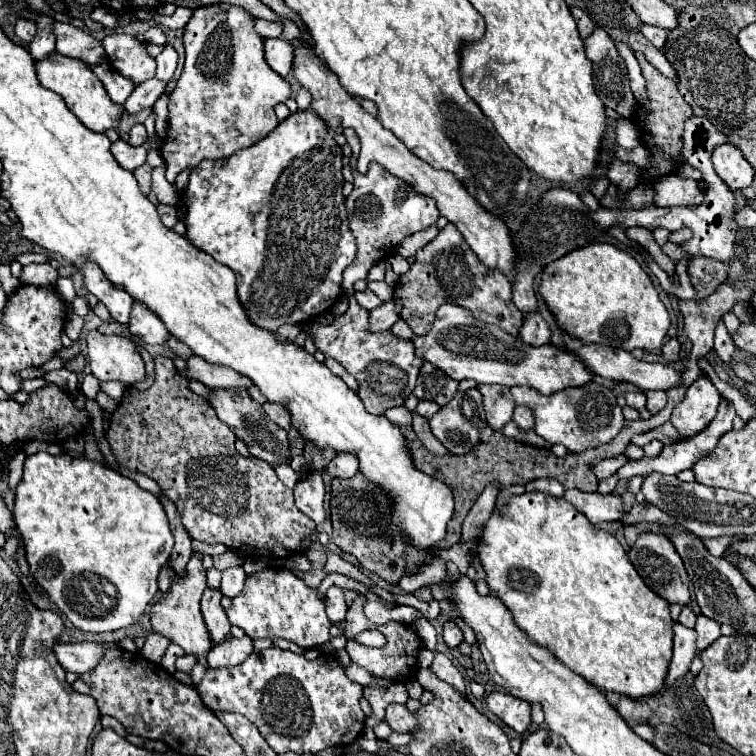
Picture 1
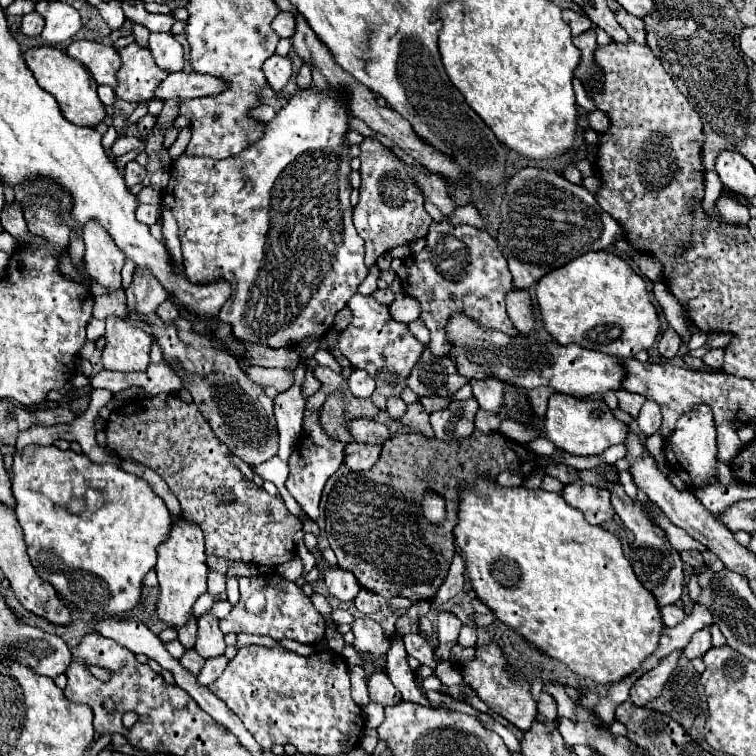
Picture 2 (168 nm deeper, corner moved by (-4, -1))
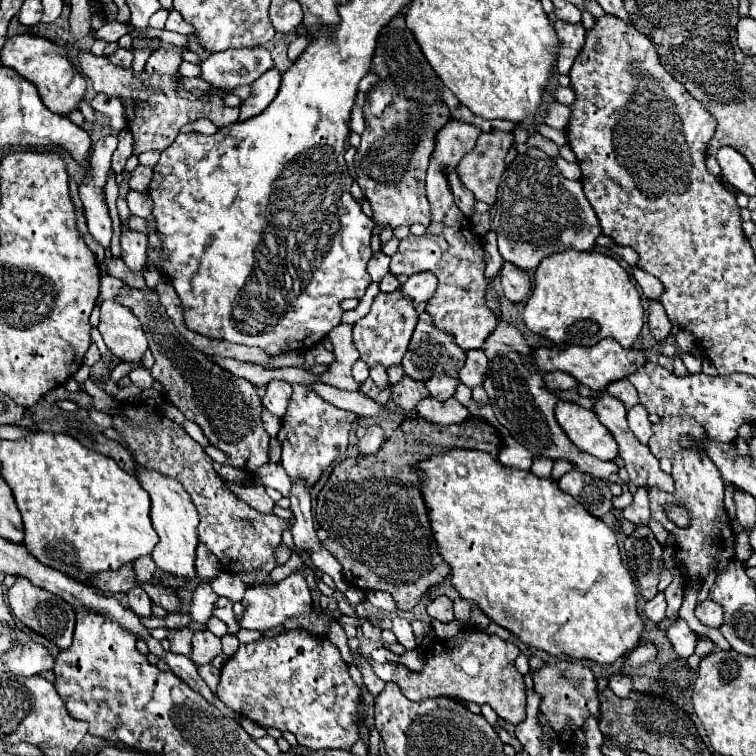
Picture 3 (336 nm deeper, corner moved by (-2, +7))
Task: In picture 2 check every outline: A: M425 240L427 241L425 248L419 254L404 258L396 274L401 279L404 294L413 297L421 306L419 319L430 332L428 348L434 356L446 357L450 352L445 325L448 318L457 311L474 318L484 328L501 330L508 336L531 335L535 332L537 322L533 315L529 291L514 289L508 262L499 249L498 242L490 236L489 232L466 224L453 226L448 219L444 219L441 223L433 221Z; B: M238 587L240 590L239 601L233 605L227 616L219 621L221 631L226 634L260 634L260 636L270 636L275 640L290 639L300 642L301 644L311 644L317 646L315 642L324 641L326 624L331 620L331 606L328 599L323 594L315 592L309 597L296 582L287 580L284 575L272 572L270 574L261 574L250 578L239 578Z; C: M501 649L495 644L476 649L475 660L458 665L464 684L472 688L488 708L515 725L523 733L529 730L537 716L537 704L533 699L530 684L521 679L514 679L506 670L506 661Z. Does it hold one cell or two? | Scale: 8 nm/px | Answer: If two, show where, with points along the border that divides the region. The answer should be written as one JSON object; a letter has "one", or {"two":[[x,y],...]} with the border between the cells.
{"A":{"two":[[513,289],[505,297],[506,312],[508,318],[520,334]]},"B":{"two":[[310,597],[314,608],[327,621]]},"C":"one"}

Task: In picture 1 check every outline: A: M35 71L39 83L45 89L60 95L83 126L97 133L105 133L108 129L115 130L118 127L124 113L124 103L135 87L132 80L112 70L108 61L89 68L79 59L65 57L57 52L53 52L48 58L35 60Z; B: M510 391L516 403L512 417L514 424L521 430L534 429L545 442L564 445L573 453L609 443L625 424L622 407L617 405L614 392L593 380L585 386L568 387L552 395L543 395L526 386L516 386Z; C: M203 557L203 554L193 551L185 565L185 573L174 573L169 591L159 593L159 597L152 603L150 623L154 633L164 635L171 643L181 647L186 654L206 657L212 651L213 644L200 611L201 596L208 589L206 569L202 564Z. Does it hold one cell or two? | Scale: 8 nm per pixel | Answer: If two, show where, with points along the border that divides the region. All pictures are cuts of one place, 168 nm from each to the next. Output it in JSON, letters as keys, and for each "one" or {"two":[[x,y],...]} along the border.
{"A":{"two":[[92,68],[93,74],[104,87],[108,97],[114,102],[123,105]]},"B":{"two":[[516,406],[525,404],[532,411],[534,428]]},"C":"one"}

